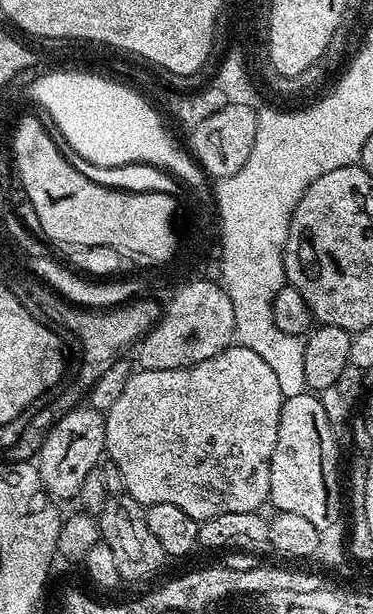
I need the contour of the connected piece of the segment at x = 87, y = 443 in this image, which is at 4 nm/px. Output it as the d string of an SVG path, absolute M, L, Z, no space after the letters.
M91 406L65 411L64 417L48 431L48 437L42 442L42 450L38 457L38 471L44 488L49 496L63 502L79 497L80 487L86 481L86 474L101 463L105 455L104 446L105 413L96 411Z

